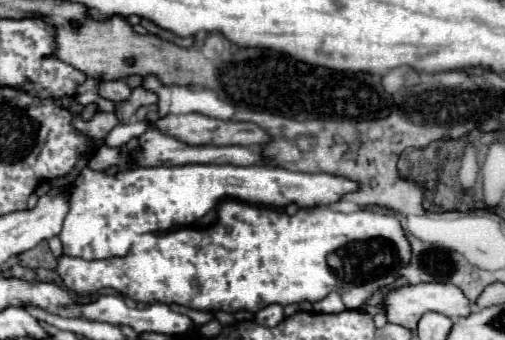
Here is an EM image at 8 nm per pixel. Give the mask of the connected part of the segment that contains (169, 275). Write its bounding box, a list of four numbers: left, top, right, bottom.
[58,199,410,313]

